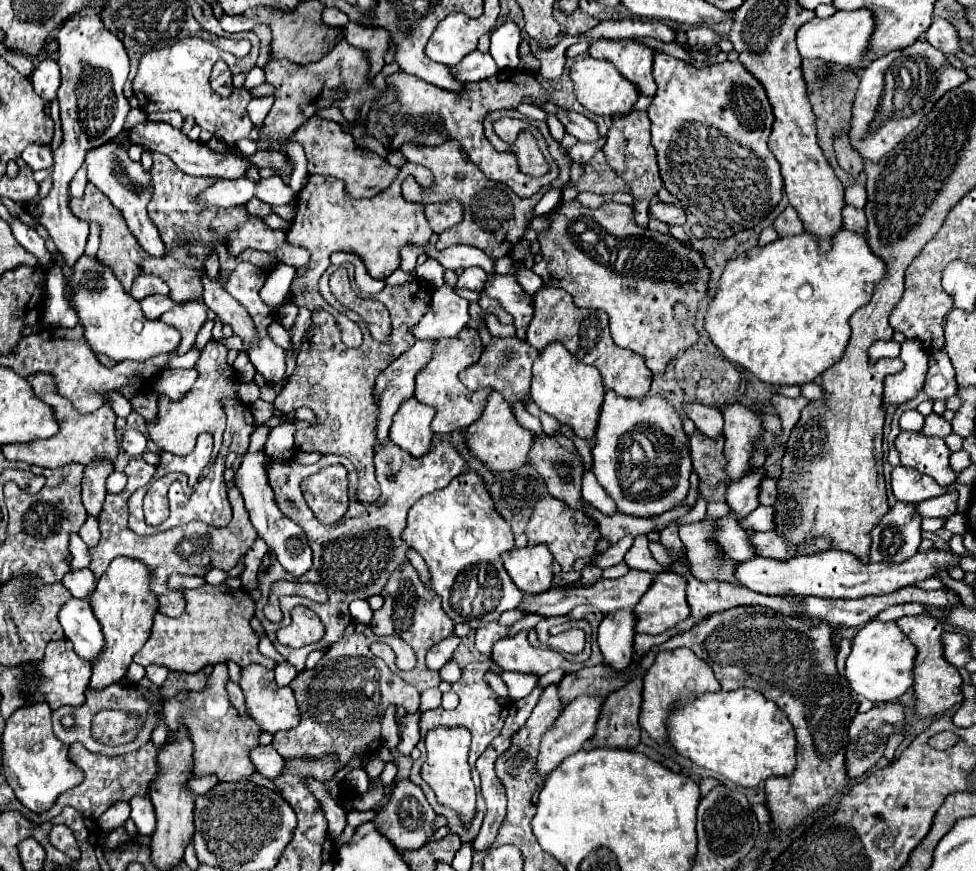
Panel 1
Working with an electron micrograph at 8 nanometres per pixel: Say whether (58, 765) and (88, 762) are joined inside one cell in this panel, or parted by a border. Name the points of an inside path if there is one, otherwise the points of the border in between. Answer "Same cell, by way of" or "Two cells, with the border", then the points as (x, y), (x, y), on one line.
Two cells, with the border (28, 809), (35, 814), (49, 811), (62, 793), (77, 787), (85, 779), (84, 771), (69, 758), (69, 746)

